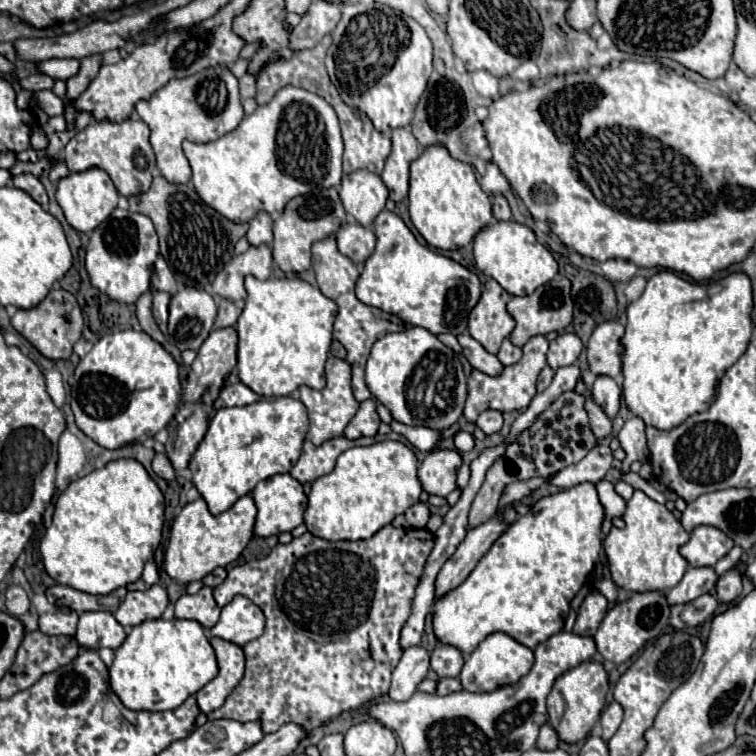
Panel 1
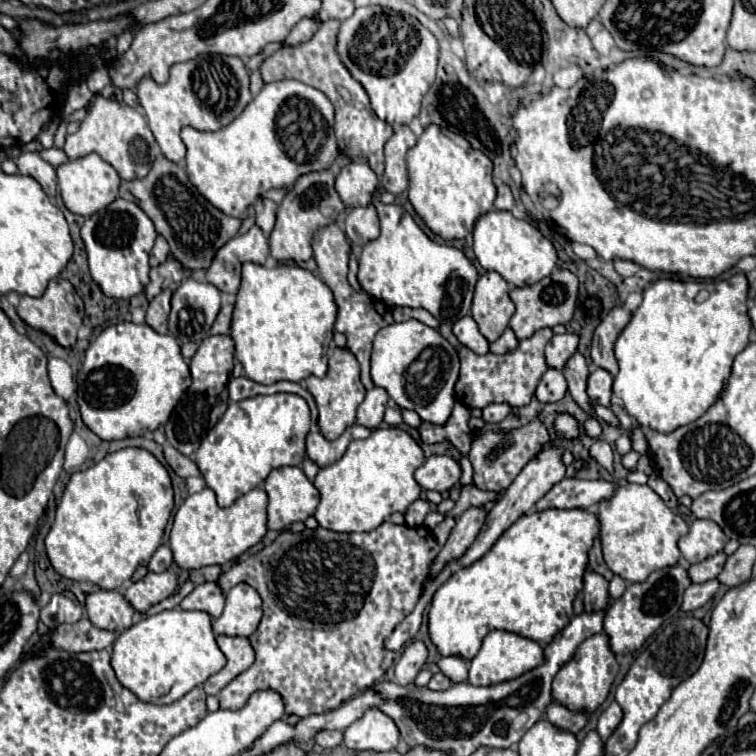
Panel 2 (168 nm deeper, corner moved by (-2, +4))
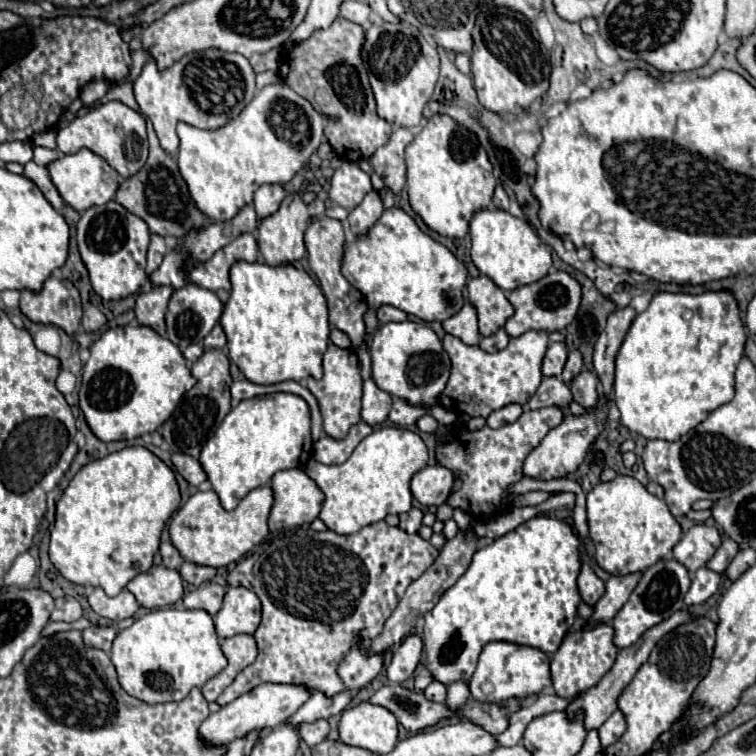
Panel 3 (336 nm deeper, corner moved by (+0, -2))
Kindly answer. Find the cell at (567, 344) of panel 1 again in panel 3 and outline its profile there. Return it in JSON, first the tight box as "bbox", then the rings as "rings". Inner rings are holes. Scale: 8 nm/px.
{"bbox":[543,342,567,376],"rings":[[[555,342],[547,348],[543,358],[543,376],[561,376],[561,370],[567,362],[567,346],[563,342]]]}

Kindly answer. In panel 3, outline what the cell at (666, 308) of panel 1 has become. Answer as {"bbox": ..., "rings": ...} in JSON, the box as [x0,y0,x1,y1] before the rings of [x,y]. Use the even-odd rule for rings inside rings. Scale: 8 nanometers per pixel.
{"bbox":[615,292,745,440],"rings":[[[659,292],[653,296],[649,308],[641,314],[637,314],[637,318],[633,320],[623,344],[621,344],[621,350],[617,354],[617,362],[615,362],[615,404],[621,412],[621,424],[625,428],[629,428],[629,432],[635,432],[635,434],[641,434],[649,440],[653,438],[659,438],[659,440],[679,440],[683,434],[687,434],[689,430],[693,430],[697,424],[701,424],[715,408],[727,404],[733,396],[735,396],[735,368],[739,364],[739,360],[743,358],[743,348],[745,348],[745,330],[743,330],[743,322],[739,318],[739,308],[737,308],[737,302],[735,298],[729,294],[729,292],[703,292],[703,294],[671,294],[671,292]]]}

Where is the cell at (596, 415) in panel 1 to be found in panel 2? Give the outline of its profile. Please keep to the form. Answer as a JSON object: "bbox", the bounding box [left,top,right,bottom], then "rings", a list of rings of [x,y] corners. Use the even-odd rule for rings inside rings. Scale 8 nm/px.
{"bbox":[563,354,593,414],"rings":[[[575,354],[573,358],[569,358],[569,362],[567,362],[565,368],[563,368],[563,374],[565,374],[565,378],[567,378],[569,392],[571,392],[573,400],[577,402],[577,406],[579,406],[583,412],[593,414],[593,404],[591,404],[589,394],[587,394],[589,370],[587,370],[585,358],[583,358],[581,354]]]}

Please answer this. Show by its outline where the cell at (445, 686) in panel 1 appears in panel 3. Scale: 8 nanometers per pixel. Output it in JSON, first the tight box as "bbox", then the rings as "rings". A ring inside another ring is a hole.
{"bbox":[425,682,445,702],"rings":[[[431,682],[425,690],[425,696],[431,698],[433,702],[445,702],[445,686],[441,682]]]}

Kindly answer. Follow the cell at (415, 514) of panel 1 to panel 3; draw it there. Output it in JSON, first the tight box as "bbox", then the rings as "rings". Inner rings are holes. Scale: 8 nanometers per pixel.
{"bbox":[399,508,423,534],"rings":[[[411,508],[405,514],[399,514],[399,528],[405,530],[407,534],[417,534],[417,530],[421,528],[421,518],[423,512],[419,508]]]}

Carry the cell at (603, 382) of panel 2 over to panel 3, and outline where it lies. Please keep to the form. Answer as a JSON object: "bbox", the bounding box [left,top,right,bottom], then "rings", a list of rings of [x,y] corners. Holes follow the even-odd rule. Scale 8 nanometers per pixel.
{"bbox":[569,370,599,408],"rings":[[[581,370],[573,382],[569,384],[571,392],[573,392],[573,400],[577,404],[581,404],[583,408],[593,408],[599,400],[599,394],[597,394],[597,376],[589,370]]]}

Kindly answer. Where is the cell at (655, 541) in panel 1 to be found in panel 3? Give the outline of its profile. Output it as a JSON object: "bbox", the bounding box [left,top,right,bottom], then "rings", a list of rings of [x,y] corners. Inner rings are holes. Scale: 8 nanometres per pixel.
{"bbox":[587,476,681,576],"rings":[[[615,476],[611,482],[599,482],[593,486],[593,490],[587,494],[587,524],[589,524],[589,538],[595,544],[595,560],[597,564],[615,576],[623,576],[627,572],[643,572],[651,564],[659,562],[667,552],[673,550],[673,546],[681,538],[681,526],[671,516],[667,504],[659,500],[657,496],[649,494],[647,488],[635,480],[633,476]]]}

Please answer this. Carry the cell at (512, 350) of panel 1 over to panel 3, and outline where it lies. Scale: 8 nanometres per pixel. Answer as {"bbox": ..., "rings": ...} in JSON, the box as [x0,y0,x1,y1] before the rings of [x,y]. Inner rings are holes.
{"bbox":[479,328,509,352],"rings":[[[499,328],[495,334],[491,336],[483,336],[479,342],[479,348],[483,348],[485,352],[499,352],[509,344],[509,336],[503,328]]]}

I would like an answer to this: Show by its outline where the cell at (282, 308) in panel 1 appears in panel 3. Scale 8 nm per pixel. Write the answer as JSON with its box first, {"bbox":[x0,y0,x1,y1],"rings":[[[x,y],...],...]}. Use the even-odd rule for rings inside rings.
{"bbox":[221,262,329,384],"rings":[[[235,262],[231,266],[231,296],[225,302],[221,314],[221,328],[227,334],[229,360],[239,366],[247,380],[255,384],[277,384],[285,380],[303,380],[307,376],[321,378],[323,366],[321,358],[329,344],[329,320],[327,302],[321,288],[305,272],[291,264],[259,264],[259,262]]]}

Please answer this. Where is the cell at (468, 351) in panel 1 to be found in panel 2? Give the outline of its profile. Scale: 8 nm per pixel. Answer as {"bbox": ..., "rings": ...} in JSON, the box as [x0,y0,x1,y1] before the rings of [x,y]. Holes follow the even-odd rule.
{"bbox":[453,316,489,356],"rings":[[[471,316],[461,318],[461,320],[453,326],[453,334],[457,336],[457,340],[459,340],[463,346],[467,346],[469,350],[473,350],[475,354],[481,354],[481,356],[489,354],[489,342],[479,334],[477,324],[475,324],[475,320],[473,320]]]}

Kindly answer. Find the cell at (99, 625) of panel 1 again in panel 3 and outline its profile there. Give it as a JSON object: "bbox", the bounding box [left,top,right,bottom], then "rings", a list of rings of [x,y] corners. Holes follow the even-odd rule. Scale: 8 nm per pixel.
{"bbox":[89,588,139,620],"rings":[[[95,588],[89,594],[89,604],[99,616],[109,618],[109,620],[125,620],[125,618],[131,618],[139,610],[139,602],[129,590],[123,590],[117,596],[109,598],[101,588]]]}

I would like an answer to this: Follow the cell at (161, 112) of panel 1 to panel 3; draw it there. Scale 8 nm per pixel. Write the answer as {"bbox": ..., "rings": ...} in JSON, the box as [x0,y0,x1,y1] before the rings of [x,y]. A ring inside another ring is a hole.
{"bbox":[135,48,255,156],"rings":[[[217,48],[191,52],[173,66],[159,70],[155,60],[147,60],[135,80],[135,98],[141,114],[151,120],[161,148],[175,156],[177,152],[177,122],[187,122],[205,130],[215,130],[239,116],[239,112],[255,96],[255,72],[249,60],[241,54],[229,54]]]}

